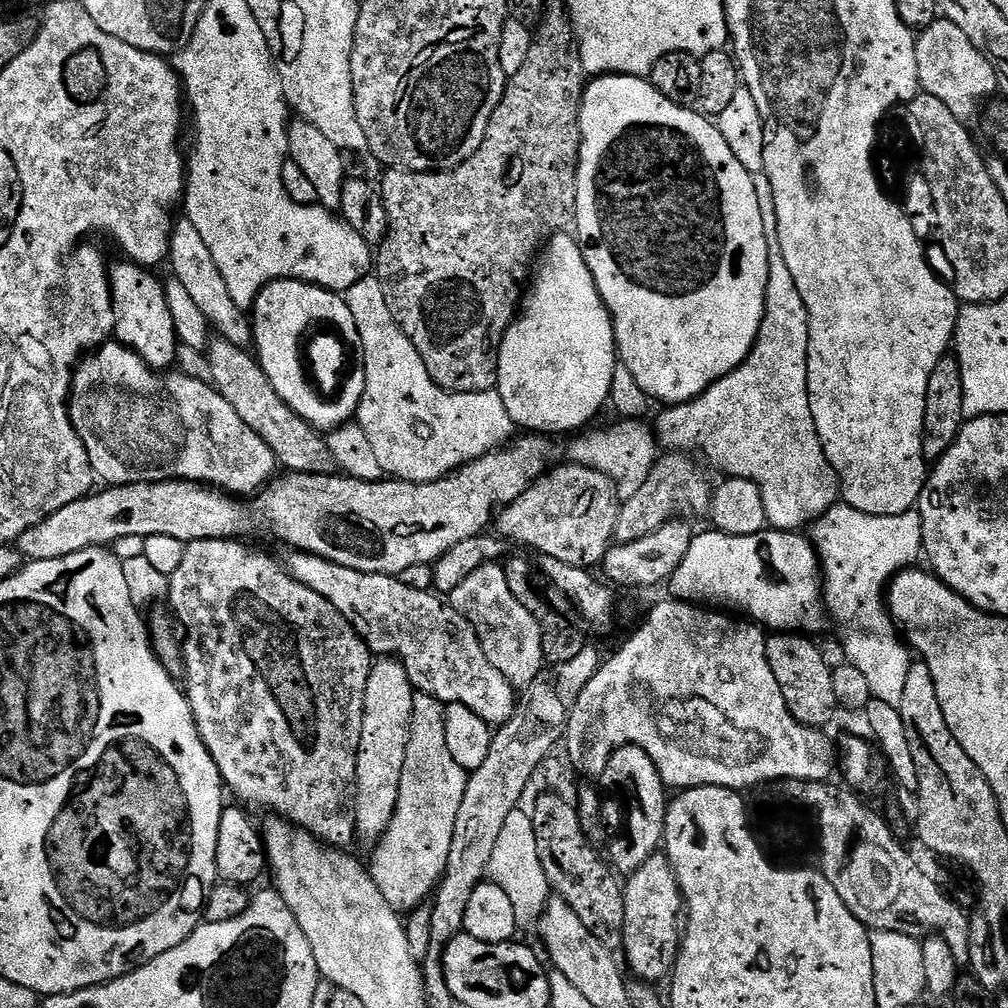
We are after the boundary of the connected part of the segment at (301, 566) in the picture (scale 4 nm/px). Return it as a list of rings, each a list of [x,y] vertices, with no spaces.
[[[295,550],[287,553],[286,567],[291,576],[298,582],[302,582],[306,586],[310,586],[310,590],[314,590],[318,594],[322,594],[322,598],[326,598],[326,602],[330,602],[330,606],[334,606],[334,610],[338,610],[349,622],[354,626],[354,630],[366,642],[366,646],[377,657],[380,658],[395,658],[404,665],[406,674],[410,678],[413,688],[417,693],[432,696],[440,701],[441,704],[447,706],[449,704],[461,704],[470,710],[474,710],[474,714],[478,714],[478,718],[482,718],[489,726],[501,726],[507,723],[514,715],[518,701],[517,689],[513,688],[511,682],[506,678],[506,674],[502,674],[502,670],[498,670],[498,666],[494,666],[494,662],[490,662],[490,658],[486,658],[486,654],[480,645],[480,639],[476,636],[476,632],[470,626],[470,622],[460,613],[457,608],[452,607],[451,603],[444,604],[439,595],[433,594],[431,591],[423,592],[422,590],[411,589],[410,586],[404,586],[397,577],[394,576],[375,576],[374,574],[366,574],[358,570],[350,570],[346,566],[338,566],[334,562],[330,562],[321,556],[311,556],[309,552],[297,552]]]

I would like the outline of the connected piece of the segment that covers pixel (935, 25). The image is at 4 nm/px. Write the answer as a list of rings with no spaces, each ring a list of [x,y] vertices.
[[[938,18],[923,29],[916,36],[916,57],[921,89],[946,102],[960,120],[971,121],[971,116],[980,108],[980,100],[997,95],[996,68],[983,51],[954,26],[954,22]]]

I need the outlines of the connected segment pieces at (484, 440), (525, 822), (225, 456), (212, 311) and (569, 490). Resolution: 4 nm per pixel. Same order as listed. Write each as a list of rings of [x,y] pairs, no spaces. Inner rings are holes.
[[[375,274],[354,282],[343,297],[346,306],[350,306],[350,314],[354,314],[355,335],[362,338],[364,351],[366,374],[362,377],[362,391],[359,393],[358,423],[362,430],[366,430],[366,438],[370,438],[370,446],[385,477],[429,484],[451,476],[464,464],[505,447],[513,439],[514,425],[510,414],[506,414],[506,402],[502,402],[499,392],[447,392],[433,382],[426,370],[426,362],[422,362],[418,350],[414,350],[414,342],[410,342],[410,338],[406,338],[398,326],[386,302],[382,282]]]
[[[517,810],[510,814],[498,837],[493,857],[490,858],[487,879],[506,890],[510,902],[514,902],[514,914],[521,925],[535,925],[548,907],[550,889],[546,870],[542,870],[542,858],[538,854],[538,838],[534,822],[527,811]]]
[[[119,342],[102,344],[81,359],[72,373],[68,417],[86,446],[93,473],[99,479],[101,476],[108,486],[188,480],[191,484],[211,486],[237,498],[251,497],[258,486],[277,475],[278,461],[274,450],[270,450],[270,446],[266,446],[266,442],[238,418],[234,406],[230,406],[207,379],[183,376],[176,371],[152,369],[137,352]]]
[[[187,218],[177,219],[172,225],[167,263],[172,264],[171,275],[174,279],[182,282],[182,287],[190,293],[190,299],[202,309],[202,314],[206,314],[211,331],[219,339],[234,342],[240,348],[247,349],[253,343],[249,313],[234,306],[234,298],[230,298],[230,289],[226,287],[226,282],[222,279],[202,234],[198,234],[198,226]]]
[[[565,462],[561,468],[555,468],[545,472],[507,508],[499,509],[494,520],[495,531],[505,541],[513,540],[516,544],[525,544],[540,556],[558,558],[558,562],[566,562],[570,566],[595,569],[595,564],[597,567],[603,561],[605,554],[614,543],[622,503],[618,489],[610,478],[581,464]]]

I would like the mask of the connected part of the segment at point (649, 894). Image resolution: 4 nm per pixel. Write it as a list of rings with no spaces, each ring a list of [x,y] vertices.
[[[662,852],[652,855],[638,871],[631,873],[627,880],[623,885],[623,905],[626,906],[626,911],[621,936],[622,952],[625,952],[626,960],[639,981],[658,984],[658,981],[662,979],[665,981],[676,967],[676,961],[679,958],[683,943],[684,903],[680,883],[672,863],[667,855]]]

